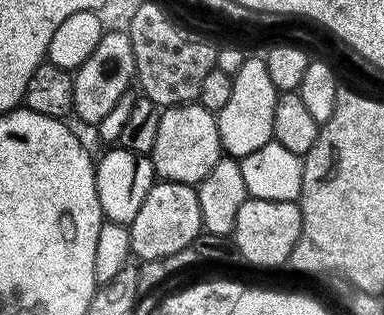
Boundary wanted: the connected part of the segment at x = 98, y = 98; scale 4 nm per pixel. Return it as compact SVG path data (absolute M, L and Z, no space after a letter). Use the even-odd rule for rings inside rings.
M107 30L99 38L99 46L95 46L91 58L87 58L87 62L83 62L83 66L79 66L73 72L75 86L73 116L90 126L99 125L118 105L119 98L134 87L136 79L135 50L131 50L128 31Z

